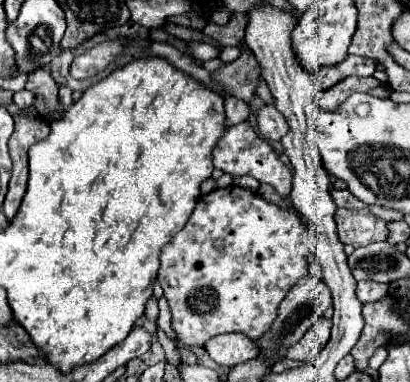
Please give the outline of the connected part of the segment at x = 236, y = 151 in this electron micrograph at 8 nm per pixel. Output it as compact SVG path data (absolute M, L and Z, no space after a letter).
M247 121L229 127L221 135L219 143L213 147L213 165L215 169L221 169L229 175L251 175L259 183L269 183L281 197L287 197L291 193L293 173L279 161L273 147L265 143L265 139L261 139L261 135L257 135L257 131Z

